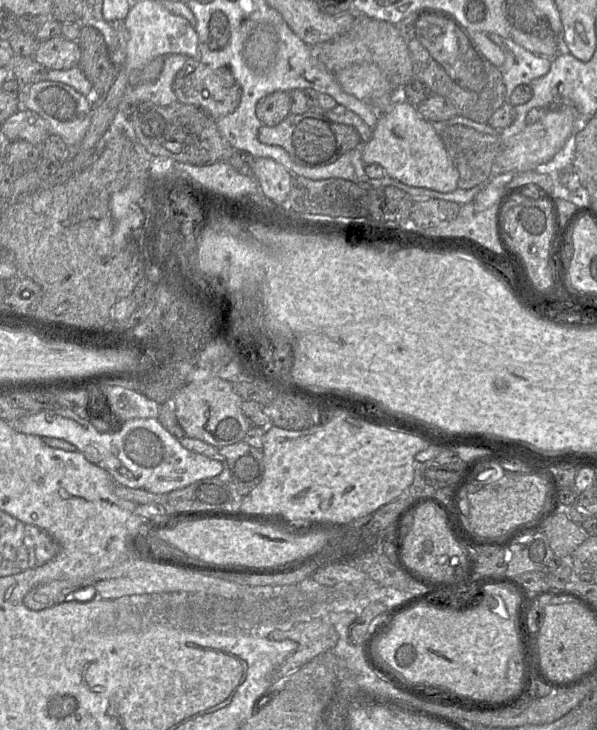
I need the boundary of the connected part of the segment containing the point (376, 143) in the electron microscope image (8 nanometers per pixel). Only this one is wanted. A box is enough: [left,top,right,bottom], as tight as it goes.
[362,101,459,193]

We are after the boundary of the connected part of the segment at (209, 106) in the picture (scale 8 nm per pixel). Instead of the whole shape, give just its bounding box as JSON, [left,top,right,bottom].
[172,57,242,120]

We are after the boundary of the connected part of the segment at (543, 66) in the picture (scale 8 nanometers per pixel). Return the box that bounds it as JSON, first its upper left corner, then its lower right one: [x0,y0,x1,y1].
[486,33,552,102]

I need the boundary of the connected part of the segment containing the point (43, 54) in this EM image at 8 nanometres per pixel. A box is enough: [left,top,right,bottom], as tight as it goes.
[33,35,80,70]

